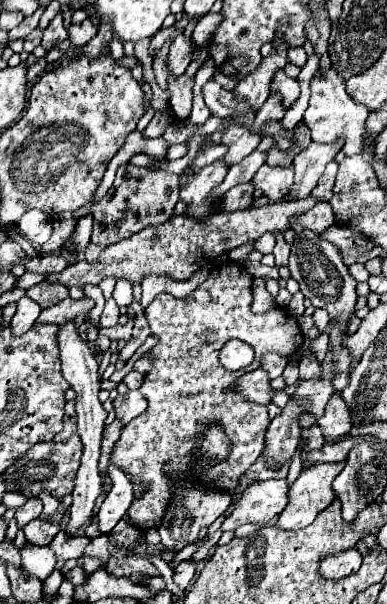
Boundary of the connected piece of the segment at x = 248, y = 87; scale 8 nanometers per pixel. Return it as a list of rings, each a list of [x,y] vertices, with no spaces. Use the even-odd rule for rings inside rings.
[[[280,36],[272,44],[278,48],[278,54],[264,58],[264,64],[260,64],[260,68],[256,68],[256,72],[252,72],[252,76],[246,76],[234,88],[234,96],[238,100],[244,100],[254,112],[270,96],[268,84],[270,84],[276,68],[284,68],[286,62],[288,62],[288,54],[286,54],[288,52],[288,46],[286,44],[280,44]]]

